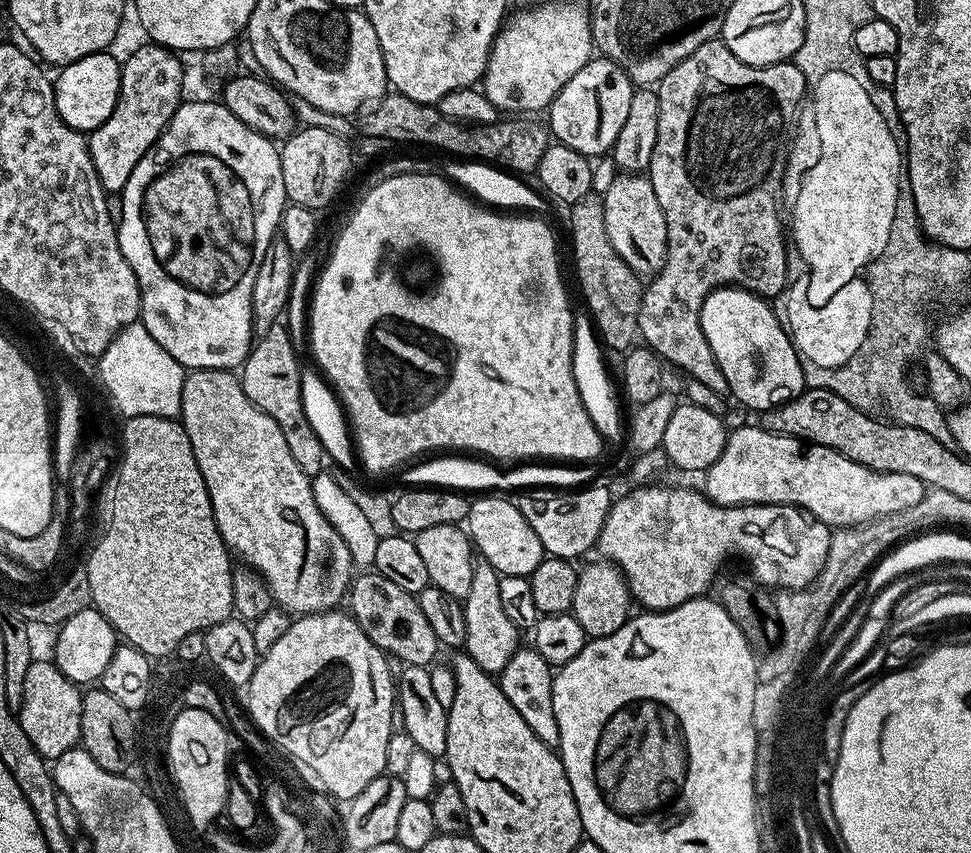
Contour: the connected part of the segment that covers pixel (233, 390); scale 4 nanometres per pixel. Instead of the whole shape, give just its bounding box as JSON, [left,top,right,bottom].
[179,368,354,614]

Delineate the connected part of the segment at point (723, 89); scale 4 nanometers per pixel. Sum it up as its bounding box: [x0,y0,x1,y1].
[636,38,806,396]

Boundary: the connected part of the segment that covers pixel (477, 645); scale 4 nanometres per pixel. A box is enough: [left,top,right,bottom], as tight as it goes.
[463,558,521,674]

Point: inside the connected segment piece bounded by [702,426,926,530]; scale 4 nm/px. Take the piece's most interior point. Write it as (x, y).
(755, 467)

